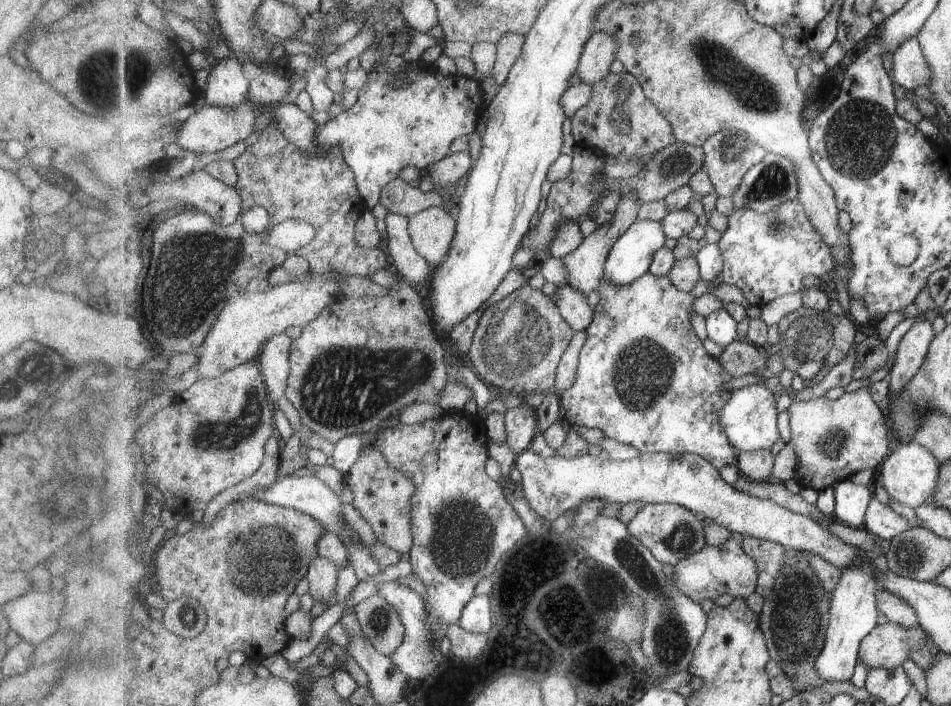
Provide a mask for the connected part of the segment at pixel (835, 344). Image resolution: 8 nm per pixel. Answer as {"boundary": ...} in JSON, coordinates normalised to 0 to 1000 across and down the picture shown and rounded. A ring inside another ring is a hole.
{"boundary":[[[842,433],[826,445],[819,456],[819,499],[823,504],[828,523],[837,528],[843,538],[855,542],[855,535],[863,521],[878,518],[893,504],[893,496],[899,487],[903,462],[891,442],[884,446],[874,445],[872,439],[860,441]]]}

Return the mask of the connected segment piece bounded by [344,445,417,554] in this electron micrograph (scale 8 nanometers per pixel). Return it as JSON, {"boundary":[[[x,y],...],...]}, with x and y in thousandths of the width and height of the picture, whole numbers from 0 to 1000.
{"boundary":[[[392,630],[383,636],[367,671],[362,671],[362,680],[365,680],[365,686],[373,697],[373,720],[382,725],[397,766],[420,785],[430,783],[435,773],[432,734],[432,708],[438,694],[435,680],[424,671],[423,666],[413,663],[403,640]]]}

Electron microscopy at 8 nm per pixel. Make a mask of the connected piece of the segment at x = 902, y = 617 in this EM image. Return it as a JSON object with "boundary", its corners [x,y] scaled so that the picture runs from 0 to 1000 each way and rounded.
{"boundary":[[[927,831],[922,840],[924,861],[935,880],[954,890],[967,887],[964,868],[956,853],[952,853],[947,844]]]}

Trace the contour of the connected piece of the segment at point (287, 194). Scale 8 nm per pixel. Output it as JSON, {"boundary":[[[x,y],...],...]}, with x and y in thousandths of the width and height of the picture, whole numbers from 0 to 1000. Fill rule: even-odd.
{"boundary":[[[284,173],[271,200],[245,228],[251,248],[247,266],[256,282],[256,302],[274,292],[282,299],[285,320],[317,310],[331,322],[334,331],[327,348],[310,358],[323,367],[328,388],[356,385],[363,391],[389,392],[403,380],[411,381],[405,357],[396,350],[380,350],[373,343],[373,316],[387,290],[377,272],[371,239],[365,232],[359,207],[341,210],[339,222],[325,224],[298,193],[291,173]]]}

